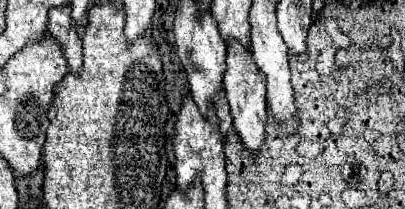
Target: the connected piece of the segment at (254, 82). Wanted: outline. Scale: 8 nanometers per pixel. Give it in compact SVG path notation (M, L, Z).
M231 41L227 45L227 71L225 71L225 91L227 101L233 117L233 127L239 133L239 139L245 149L259 151L265 145L265 123L267 123L267 101L265 101L265 85L259 77L259 71L255 69L255 63L251 59L251 53L243 49L237 41Z

